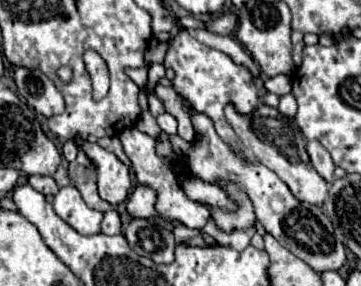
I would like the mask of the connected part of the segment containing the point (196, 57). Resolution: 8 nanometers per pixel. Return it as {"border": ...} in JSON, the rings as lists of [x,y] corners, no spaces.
{"border":[[[182,29],[172,39],[172,43],[168,47],[168,53],[166,53],[166,59],[164,59],[164,65],[170,67],[176,73],[176,77],[174,77],[174,89],[180,95],[184,95],[194,105],[196,111],[208,115],[214,121],[214,127],[216,127],[218,135],[230,147],[234,147],[236,151],[240,151],[238,139],[232,133],[232,127],[230,127],[230,123],[224,117],[224,107],[228,103],[234,103],[236,109],[240,113],[244,113],[244,115],[248,115],[248,113],[252,113],[256,109],[260,97],[258,97],[256,85],[252,85],[250,71],[246,67],[242,67],[242,65],[236,65],[226,53],[200,43],[186,29]]]}

